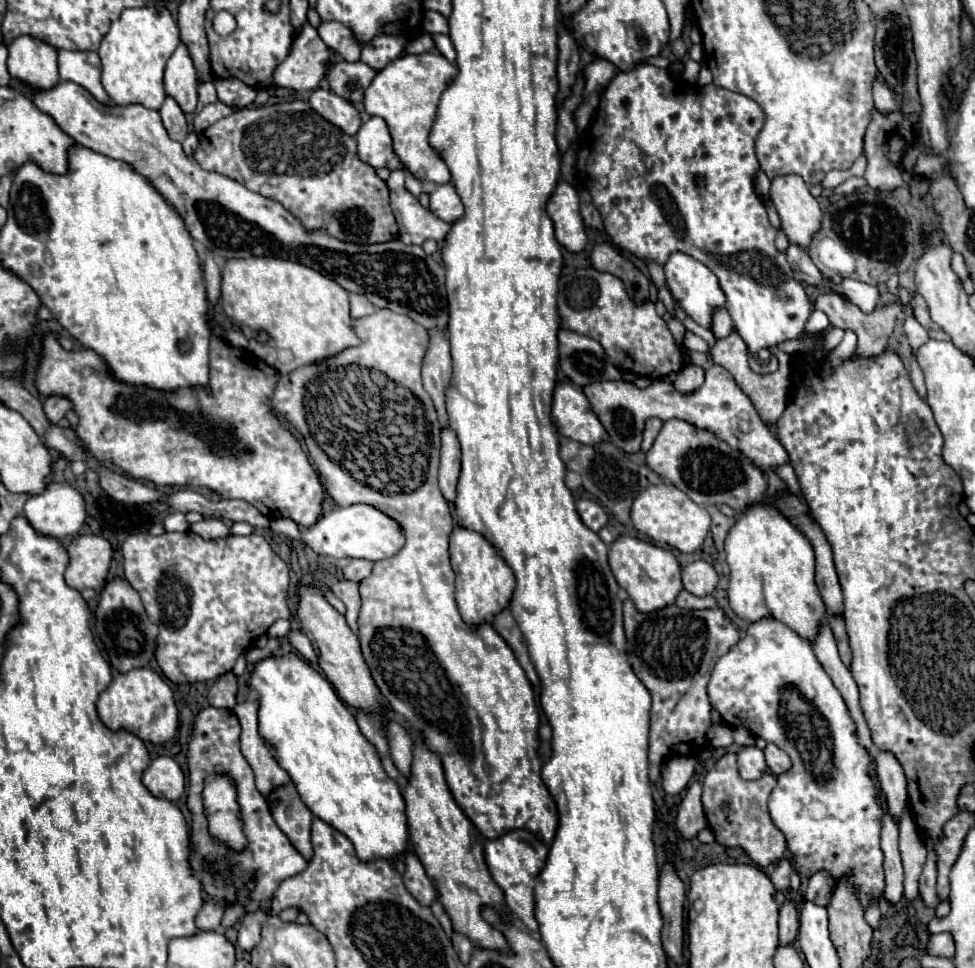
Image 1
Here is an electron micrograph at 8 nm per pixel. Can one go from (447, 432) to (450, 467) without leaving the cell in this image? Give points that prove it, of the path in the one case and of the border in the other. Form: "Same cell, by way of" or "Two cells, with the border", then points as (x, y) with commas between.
Same cell, by way of (450, 450)

